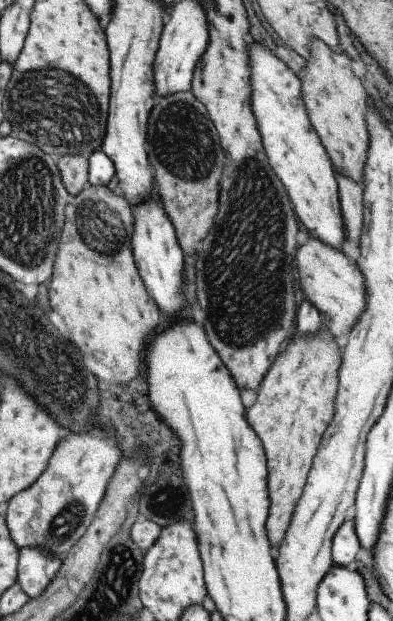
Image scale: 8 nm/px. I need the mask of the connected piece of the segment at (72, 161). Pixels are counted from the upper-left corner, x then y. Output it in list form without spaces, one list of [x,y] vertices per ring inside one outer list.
[[[64,155],[56,158],[62,181],[68,193],[76,195],[88,184],[89,158],[83,155]]]

